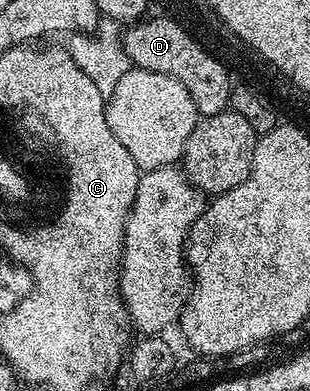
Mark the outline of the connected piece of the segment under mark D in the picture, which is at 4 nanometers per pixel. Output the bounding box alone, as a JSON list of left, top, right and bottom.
[124,18,227,117]

